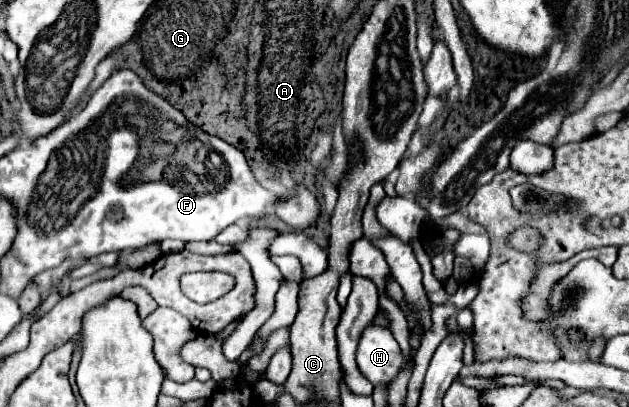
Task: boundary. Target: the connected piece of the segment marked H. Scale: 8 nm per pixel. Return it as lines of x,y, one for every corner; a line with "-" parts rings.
368,324
358,344
356,362
360,372
366,376
366,380
370,380
372,386
382,384
384,388
388,388
390,380
394,380
394,376
398,376
398,372
406,368
406,364
414,366
414,356
402,356
402,350
390,330

